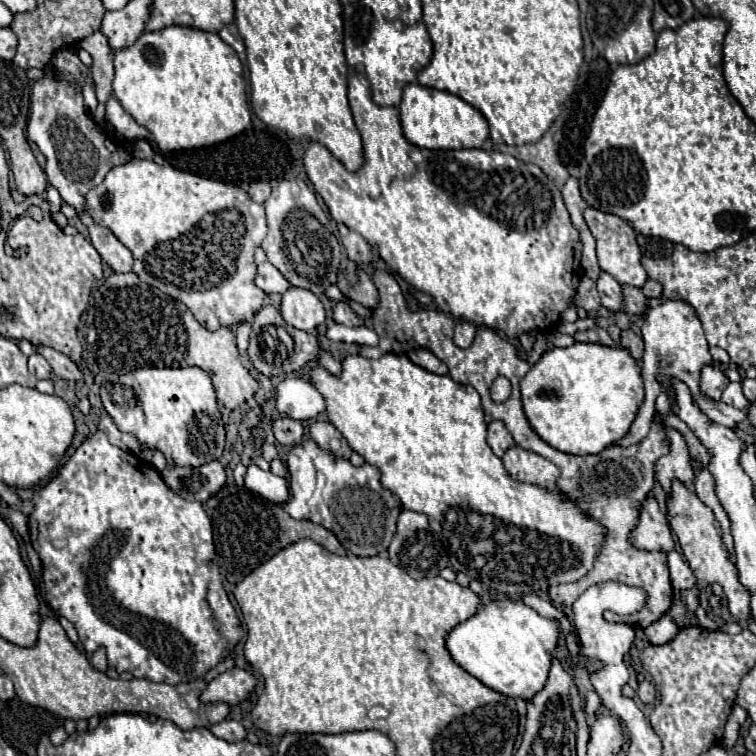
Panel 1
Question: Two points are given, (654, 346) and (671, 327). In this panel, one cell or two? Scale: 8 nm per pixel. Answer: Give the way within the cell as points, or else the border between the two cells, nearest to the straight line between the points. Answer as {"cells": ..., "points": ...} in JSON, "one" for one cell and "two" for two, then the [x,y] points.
{"cells":"one","points":[[654,334]]}

